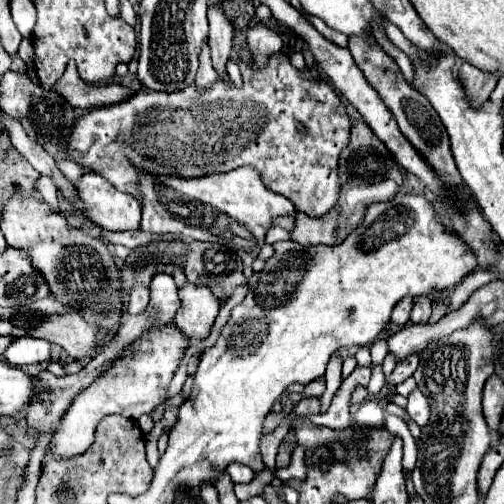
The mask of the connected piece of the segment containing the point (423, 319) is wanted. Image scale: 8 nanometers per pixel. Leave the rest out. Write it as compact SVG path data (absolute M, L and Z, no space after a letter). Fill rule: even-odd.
M417 297L413 311L411 311L411 321L413 323L427 323L431 317L431 297Z

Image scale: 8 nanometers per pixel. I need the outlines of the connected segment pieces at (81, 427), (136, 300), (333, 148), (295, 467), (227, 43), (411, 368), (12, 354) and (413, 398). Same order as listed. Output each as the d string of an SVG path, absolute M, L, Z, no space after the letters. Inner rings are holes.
M167 323L165 327L153 325L147 331L147 335L143 335L139 341L135 341L127 349L125 357L119 359L113 365L113 369L103 373L91 387L87 387L85 391L81 391L75 397L71 407L65 411L61 423L57 425L47 449L57 455L65 455L65 457L79 455L93 443L95 427L105 415L119 413L127 419L137 421L141 415L151 413L165 399L167 385L169 385L173 371L177 369L187 345L189 345L187 337L181 335L181 331L177 331L177 327L173 323Z
M133 287L127 311L131 315L139 315L147 309L147 305L149 305L149 289L147 287Z
M247 45L241 49L239 57L239 67L243 75L241 89L237 89L233 83L217 81L213 87L209 87L209 91L197 91L195 87L187 87L185 91L175 93L139 91L125 103L91 109L87 115L77 119L77 127L73 127L73 139L69 139L71 159L103 175L119 191L131 195L137 195L139 171L197 177L225 173L241 165L249 165L261 175L265 187L291 199L299 211L305 211L313 217L327 213L339 197L337 161L341 149L349 143L351 129L351 121L347 117L341 97L333 91L333 87L327 81L313 81L309 69L297 71L283 53L273 55L267 67L263 67L261 71L251 71L247 67ZM299 123L307 127L305 135L297 133Z
M297 447L297 453L293 453L293 463L285 469L279 469L275 471L275 475L287 483L291 479L299 479L299 481L305 481L307 477L307 467L305 467L305 447Z
M221 7L209 11L209 49L211 61L221 81L227 79L227 61L233 49L233 25Z
M419 353L409 355L409 357L407 357L403 363L399 363L399 365L395 367L395 371L387 377L387 383L389 383L389 385L399 385L399 383L403 383L407 377L411 377L411 375L415 373L417 365L419 365Z
M19 337L9 345L3 357L7 363L13 363L15 367L45 363L51 359L51 343L35 337Z
M415 389L415 391L409 395L407 413L409 413L409 417L411 417L419 427L423 427L423 425L429 421L429 403L427 403L425 395L421 395L419 389Z

